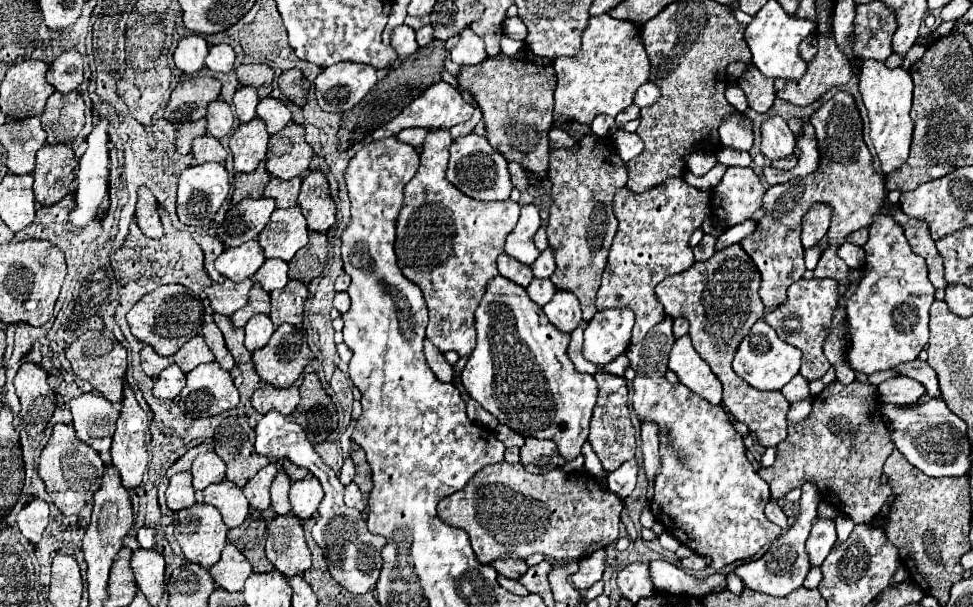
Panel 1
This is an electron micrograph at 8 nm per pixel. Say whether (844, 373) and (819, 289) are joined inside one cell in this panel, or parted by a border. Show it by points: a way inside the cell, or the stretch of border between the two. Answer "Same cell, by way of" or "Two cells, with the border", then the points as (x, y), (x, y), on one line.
Two cells, with the border (831, 367), (830, 362), (824, 356), (823, 343), (827, 336), (827, 329), (831, 324), (831, 317), (834, 315), (838, 305)

